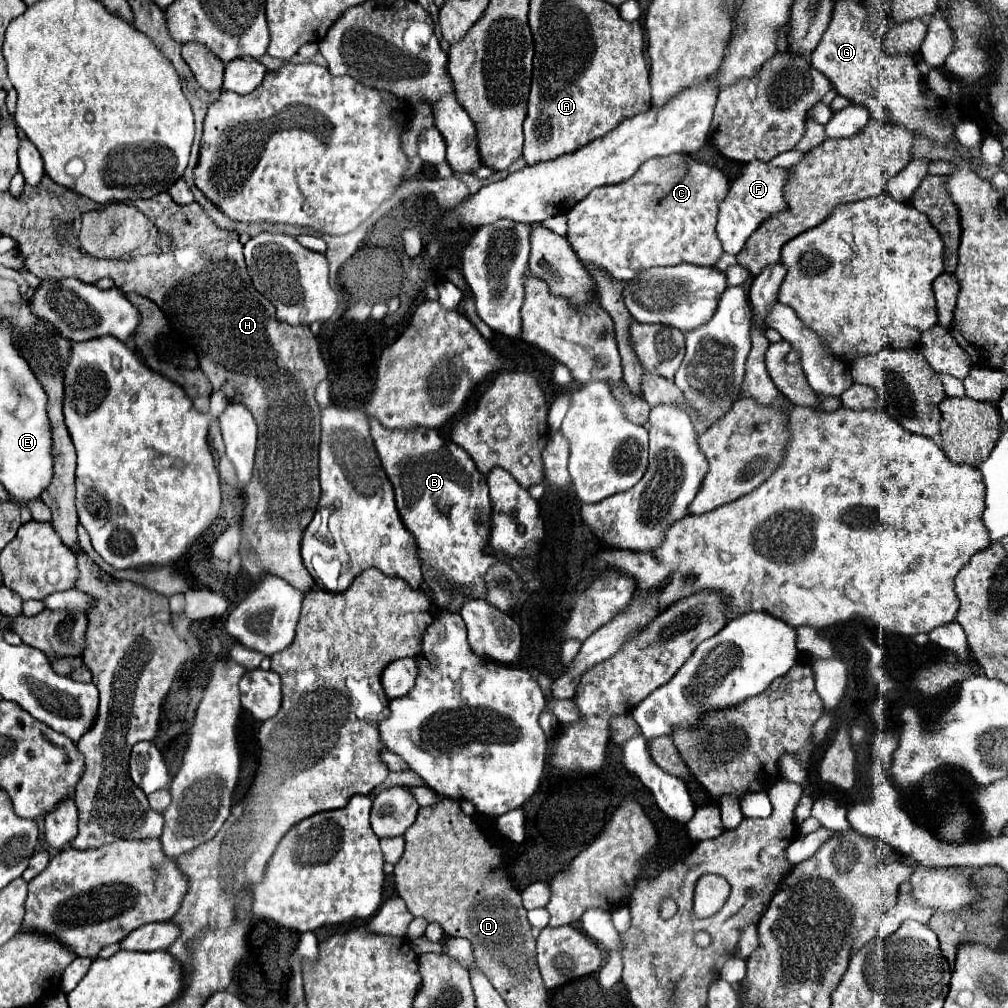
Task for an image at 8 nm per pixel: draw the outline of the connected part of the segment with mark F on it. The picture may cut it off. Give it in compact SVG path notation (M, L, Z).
M757 161L757 163L747 163L743 167L743 173L733 181L729 187L729 193L725 201L719 205L719 223L717 223L717 237L723 243L723 251L737 255L751 233L773 213L785 209L783 201L783 185L787 181L787 171L785 169L769 169L769 163Z

